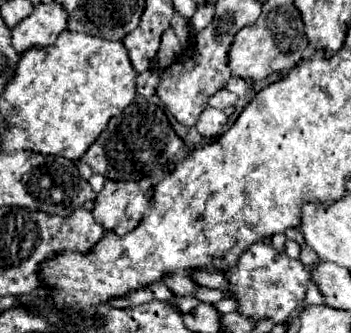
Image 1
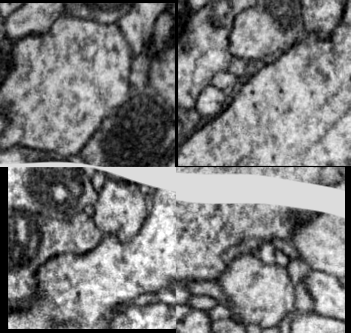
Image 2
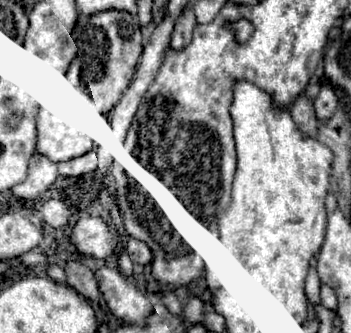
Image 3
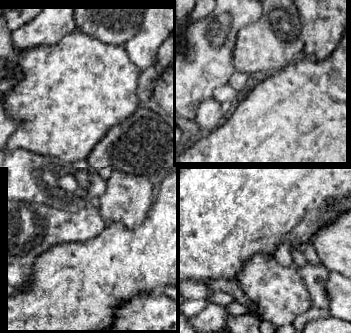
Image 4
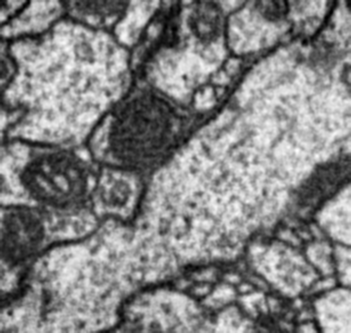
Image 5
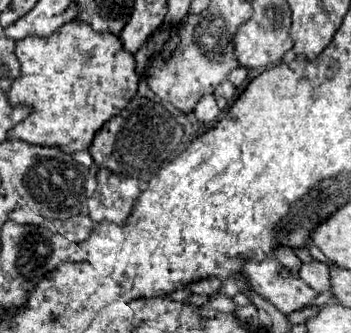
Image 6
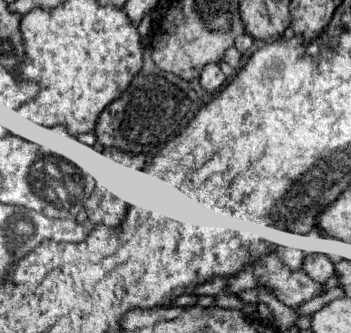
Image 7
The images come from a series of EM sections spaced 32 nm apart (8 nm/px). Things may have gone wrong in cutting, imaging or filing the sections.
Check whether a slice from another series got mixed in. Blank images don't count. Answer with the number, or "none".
3

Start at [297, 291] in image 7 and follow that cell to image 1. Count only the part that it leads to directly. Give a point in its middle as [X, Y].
[265, 285]

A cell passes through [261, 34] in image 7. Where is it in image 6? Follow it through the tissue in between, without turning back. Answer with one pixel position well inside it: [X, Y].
[260, 42]

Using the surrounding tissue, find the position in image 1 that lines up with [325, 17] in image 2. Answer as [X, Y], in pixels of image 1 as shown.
[328, 38]

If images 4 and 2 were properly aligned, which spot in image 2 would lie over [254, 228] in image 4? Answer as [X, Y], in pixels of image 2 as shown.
[239, 232]

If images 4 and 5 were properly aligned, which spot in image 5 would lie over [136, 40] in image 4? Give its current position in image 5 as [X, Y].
[121, 23]

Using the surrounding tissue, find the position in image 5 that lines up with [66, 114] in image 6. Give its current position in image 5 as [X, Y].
[66, 110]

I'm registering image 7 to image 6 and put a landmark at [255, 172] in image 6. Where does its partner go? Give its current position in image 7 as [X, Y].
[258, 148]

